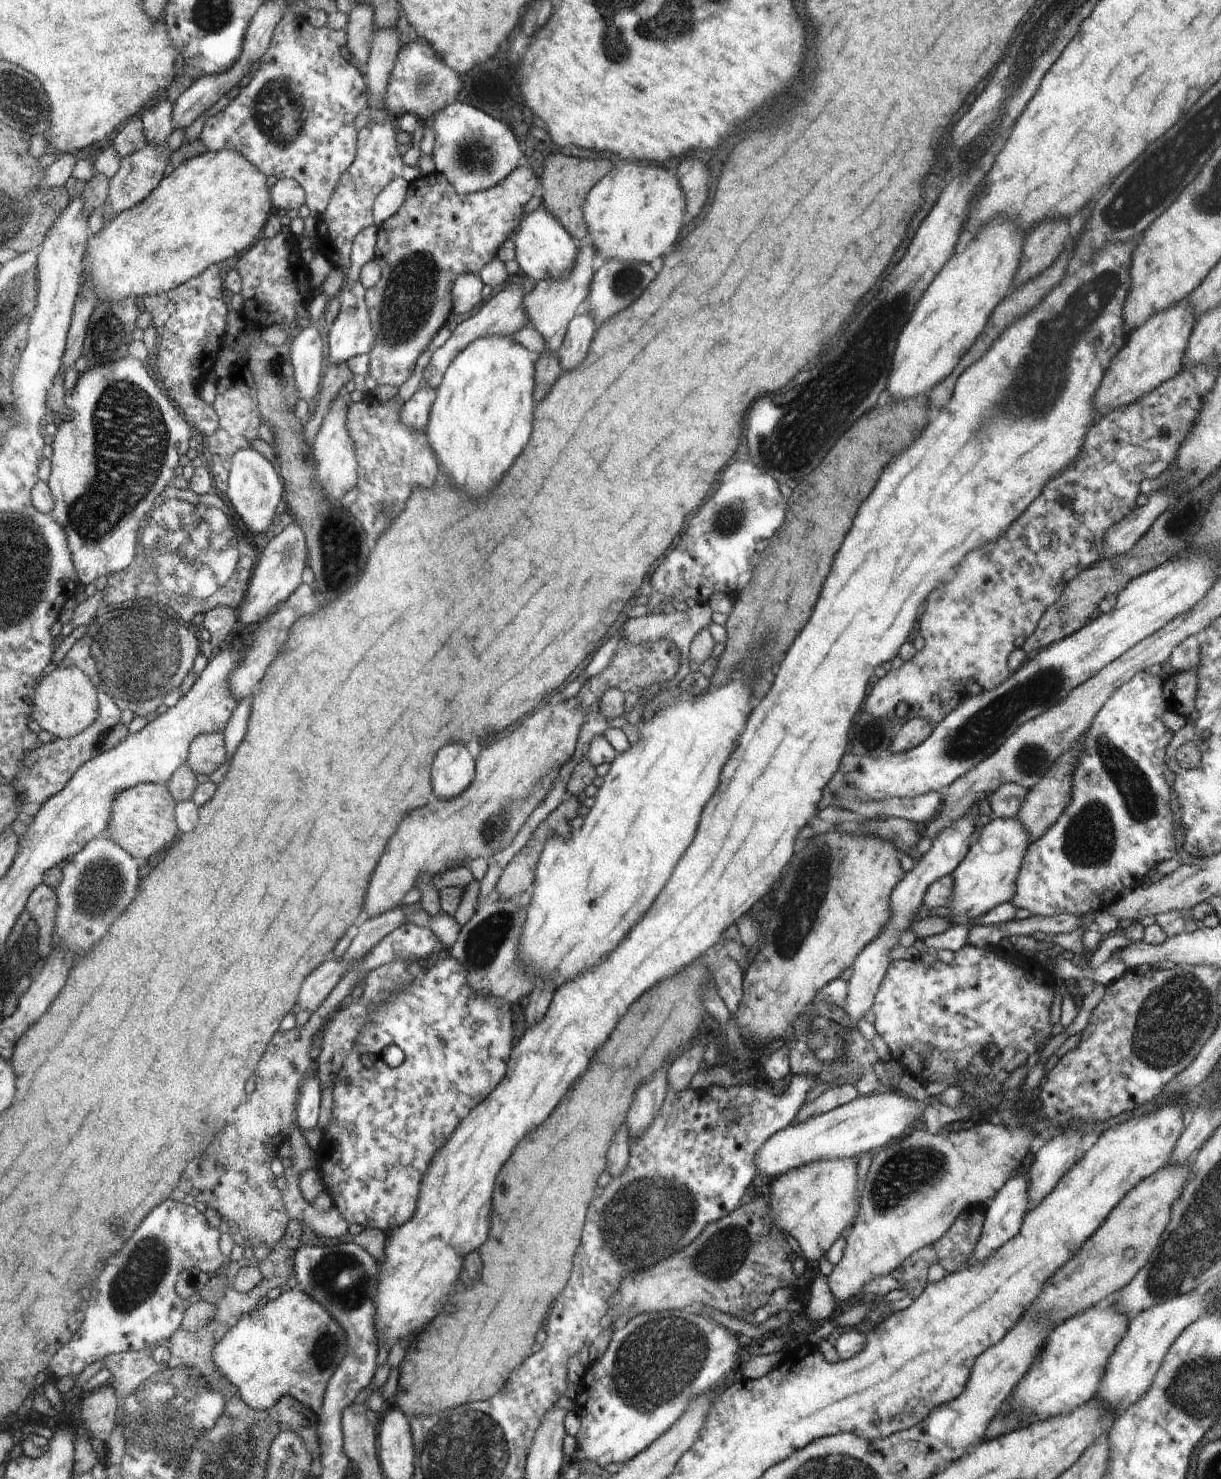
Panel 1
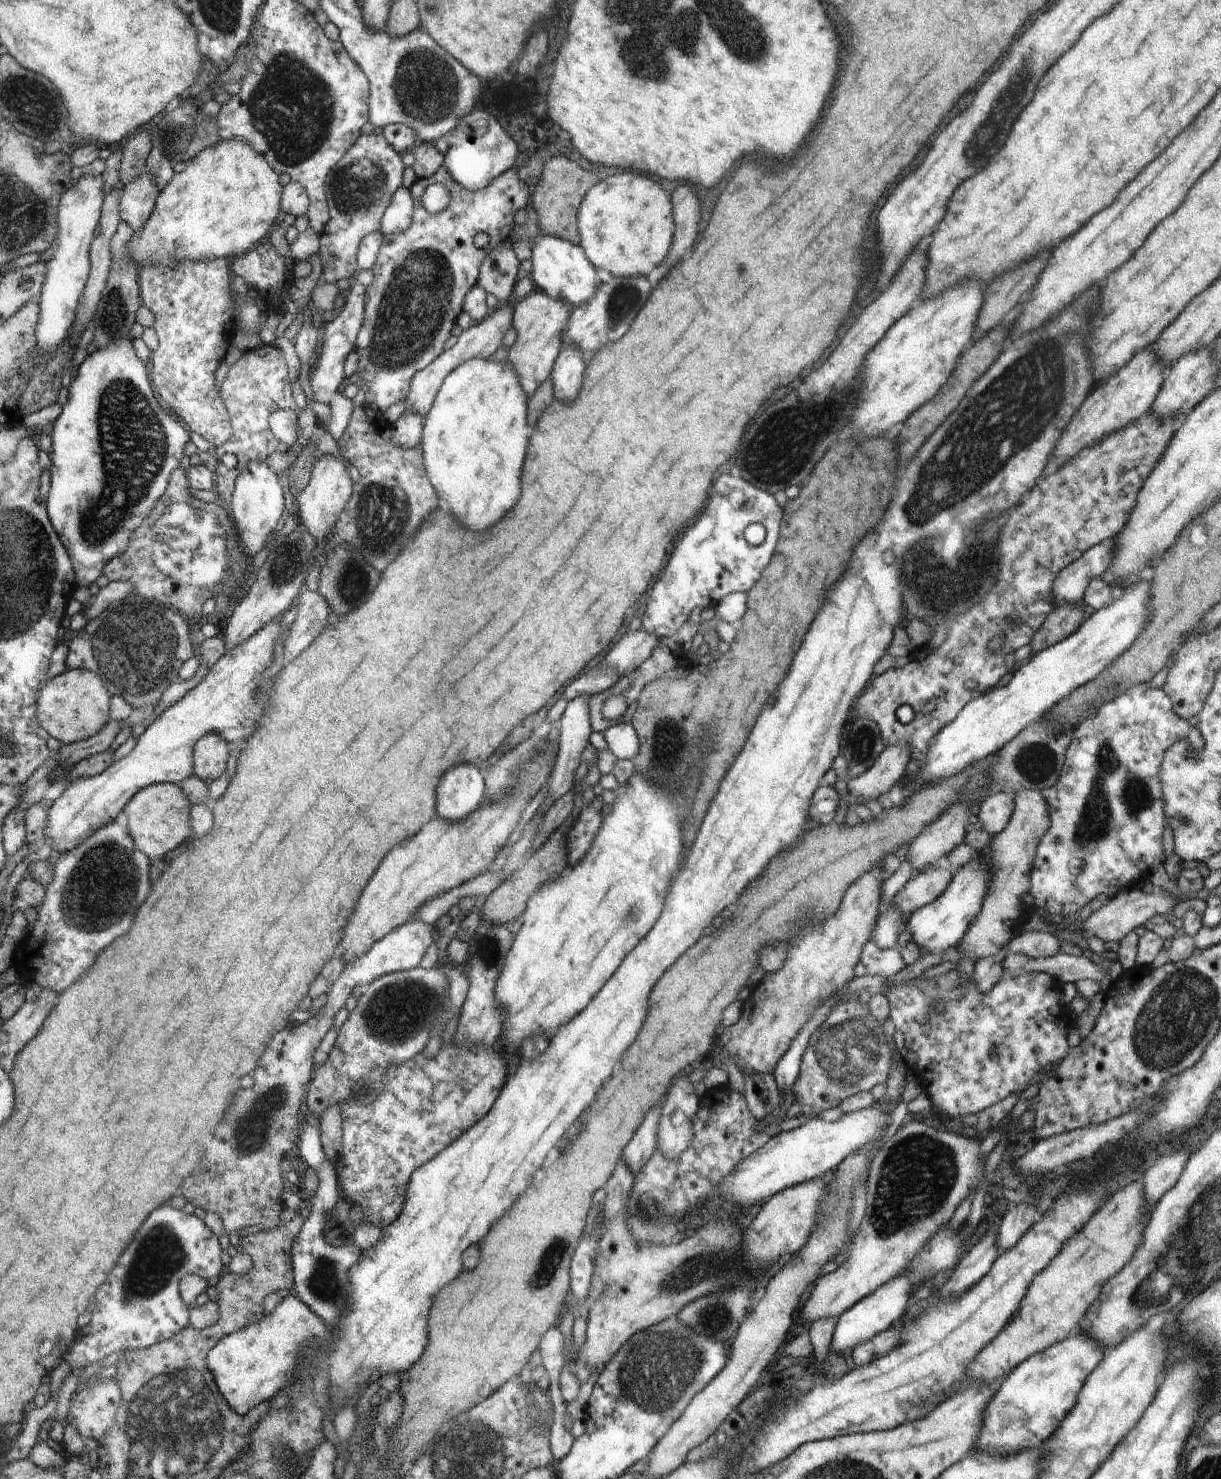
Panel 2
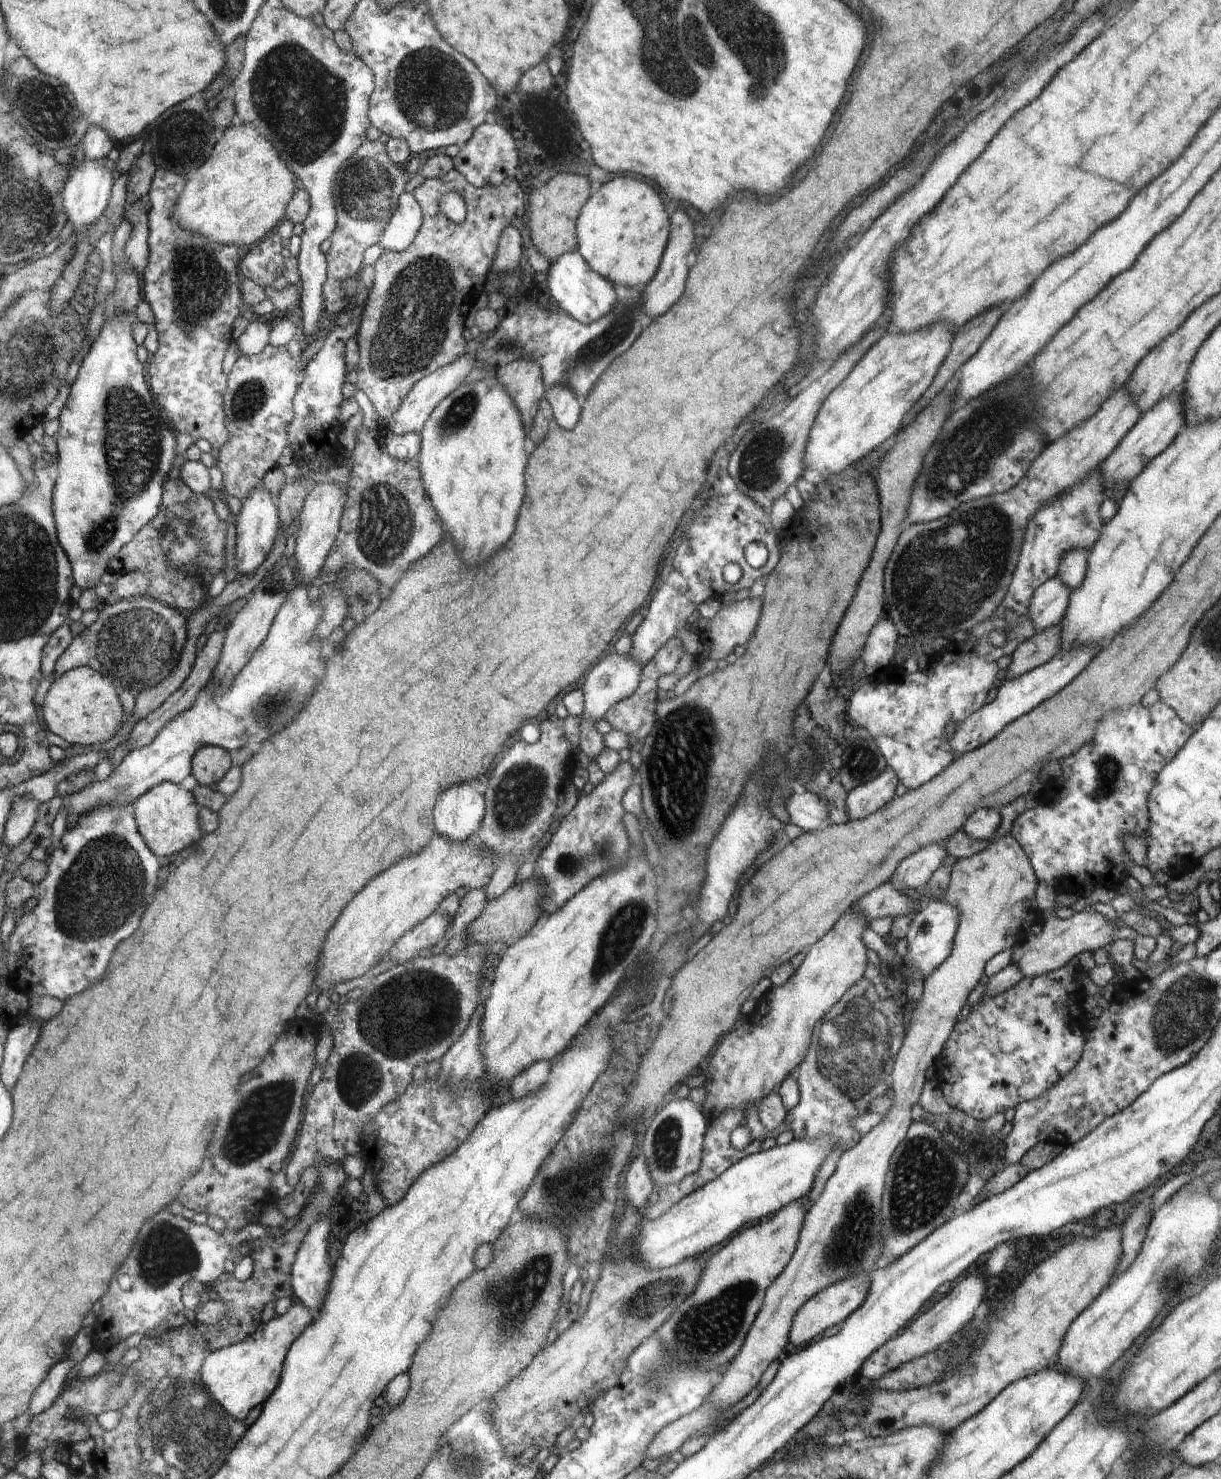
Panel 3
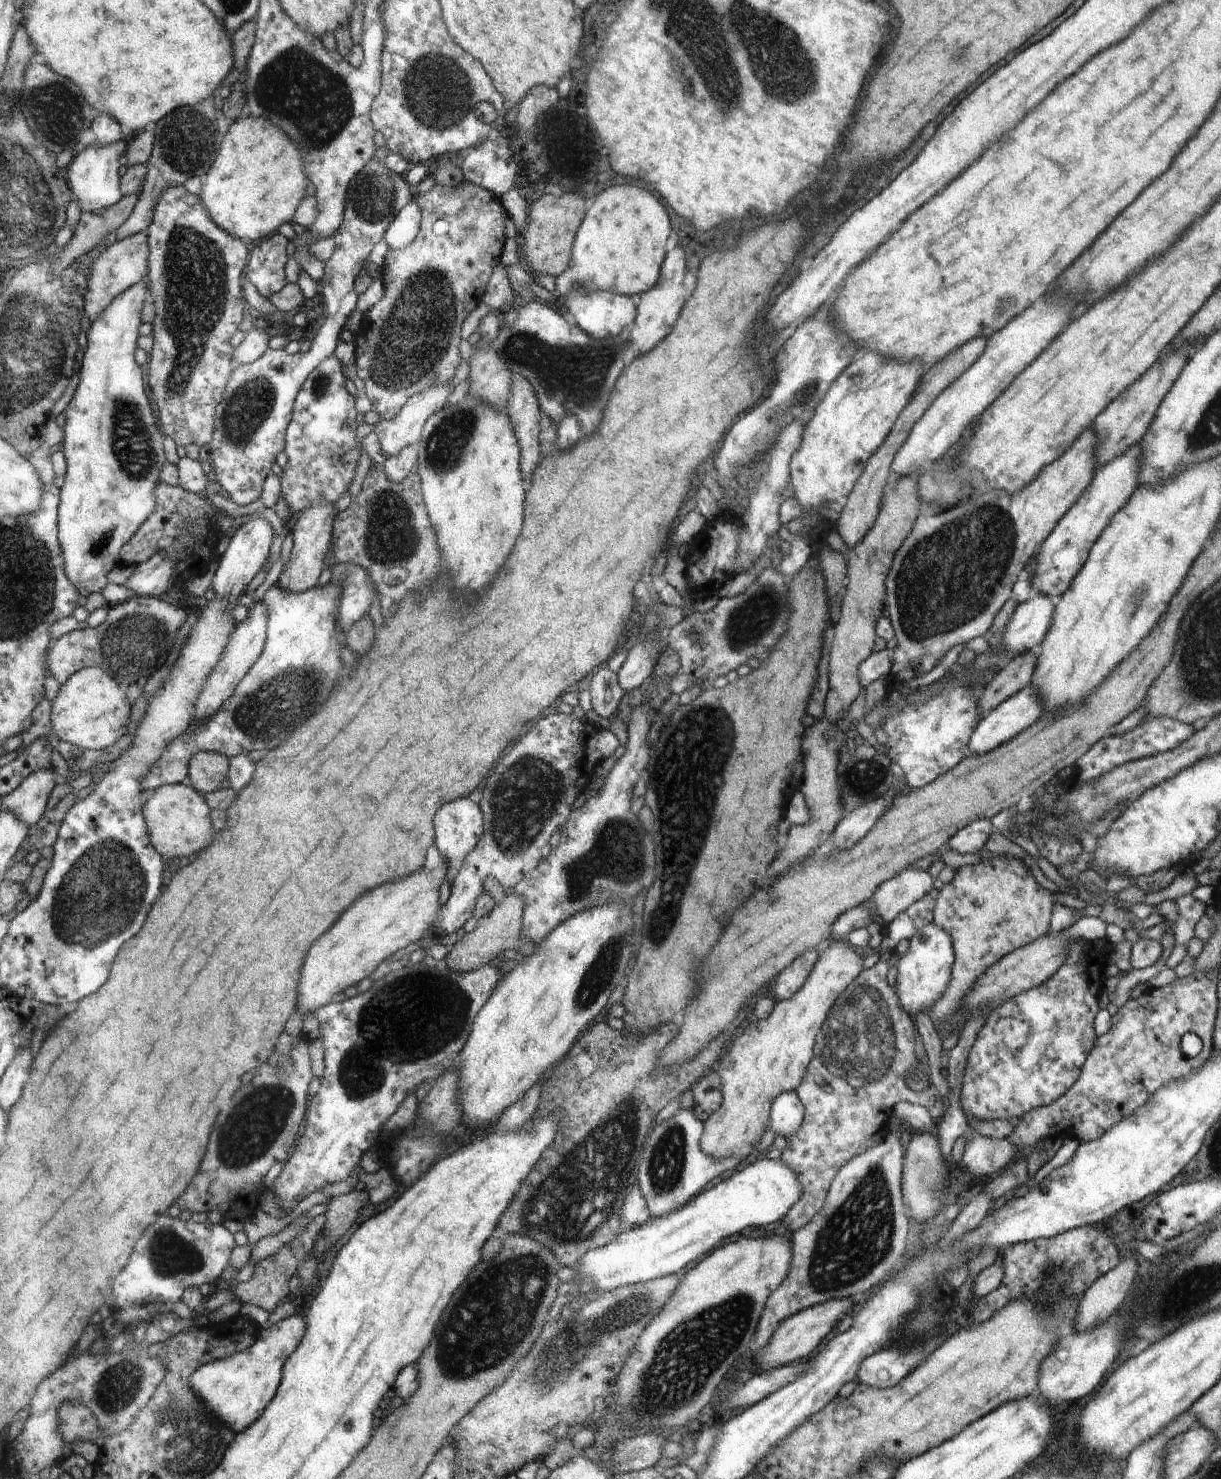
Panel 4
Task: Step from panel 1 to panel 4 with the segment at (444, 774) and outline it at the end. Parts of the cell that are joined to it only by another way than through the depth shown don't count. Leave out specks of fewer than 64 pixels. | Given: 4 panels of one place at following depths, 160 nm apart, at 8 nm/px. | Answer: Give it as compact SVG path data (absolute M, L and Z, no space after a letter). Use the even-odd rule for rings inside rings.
M460 798L456 802L452 801L446 806L442 806L442 810L437 811L437 818L434 818L432 826L437 830L436 847L450 860L450 868L459 870L465 863L465 859L477 847L477 843L481 841L485 831L485 816L481 807L470 800L470 798Z

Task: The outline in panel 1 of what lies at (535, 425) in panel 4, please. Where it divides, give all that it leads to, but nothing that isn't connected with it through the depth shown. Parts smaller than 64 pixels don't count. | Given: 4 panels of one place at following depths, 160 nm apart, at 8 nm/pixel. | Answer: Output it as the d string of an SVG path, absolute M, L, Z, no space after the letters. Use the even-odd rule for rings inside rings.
M592 245L578 251L575 267L562 279L537 281L534 289L524 296L524 310L528 314L528 327L533 326L544 338L545 348L557 353L564 344L570 322L577 316L589 296L589 286L593 280L592 261L596 250Z

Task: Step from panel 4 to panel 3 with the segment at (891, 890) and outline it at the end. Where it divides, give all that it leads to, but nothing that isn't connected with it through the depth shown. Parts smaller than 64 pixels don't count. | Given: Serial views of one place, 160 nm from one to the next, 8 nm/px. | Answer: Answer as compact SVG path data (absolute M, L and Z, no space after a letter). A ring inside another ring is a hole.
M943 843L929 844L902 860L889 880L894 888L898 891L902 888L922 891L931 874L941 867L946 856L949 856L943 846Z

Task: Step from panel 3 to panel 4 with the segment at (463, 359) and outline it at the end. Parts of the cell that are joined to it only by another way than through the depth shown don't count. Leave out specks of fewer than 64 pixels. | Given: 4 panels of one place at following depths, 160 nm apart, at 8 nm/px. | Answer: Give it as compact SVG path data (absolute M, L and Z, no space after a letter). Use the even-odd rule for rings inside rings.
M450 383L438 386L434 384L430 389L414 394L397 417L392 420L380 418L374 433L386 457L396 456L406 446L417 446L421 441L425 423L438 413L438 410L446 408L451 392Z

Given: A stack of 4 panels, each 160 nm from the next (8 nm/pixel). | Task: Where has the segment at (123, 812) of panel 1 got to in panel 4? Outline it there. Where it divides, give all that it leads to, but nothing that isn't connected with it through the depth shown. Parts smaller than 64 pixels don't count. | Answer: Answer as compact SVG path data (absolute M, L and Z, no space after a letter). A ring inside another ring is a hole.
M166 784L154 790L144 807L145 823L148 824L149 838L158 854L165 858L185 857L210 846L212 842L212 808L204 796L191 786Z

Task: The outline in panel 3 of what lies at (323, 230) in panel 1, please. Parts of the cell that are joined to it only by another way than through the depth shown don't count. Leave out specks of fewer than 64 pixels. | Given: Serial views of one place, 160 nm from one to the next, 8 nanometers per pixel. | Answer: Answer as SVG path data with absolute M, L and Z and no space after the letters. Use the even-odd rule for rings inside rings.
M384 139L366 141L353 154L352 162L346 162L346 166L342 166L342 174L338 174L338 230L334 229L334 232L329 236L328 241L331 247L325 254L328 262L328 280L324 286L324 308L328 312L336 314L336 312L344 311L344 308L348 308L348 300L344 296L342 282L352 278L360 270L365 250L372 245L376 245L380 240L386 224L388 224L392 214L398 208L398 196L405 192L404 186L406 186L410 178L411 176L405 170L405 167L390 160Z

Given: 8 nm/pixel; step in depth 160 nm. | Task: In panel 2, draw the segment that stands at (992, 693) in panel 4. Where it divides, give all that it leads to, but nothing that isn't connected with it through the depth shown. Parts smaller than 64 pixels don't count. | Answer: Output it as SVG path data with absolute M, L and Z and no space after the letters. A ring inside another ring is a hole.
M1060 605L1048 614L1042 626L1034 633L1033 640L1029 644L1032 654L1042 652L1045 648L1063 641L1074 634L1085 621L1090 610L1082 605Z

